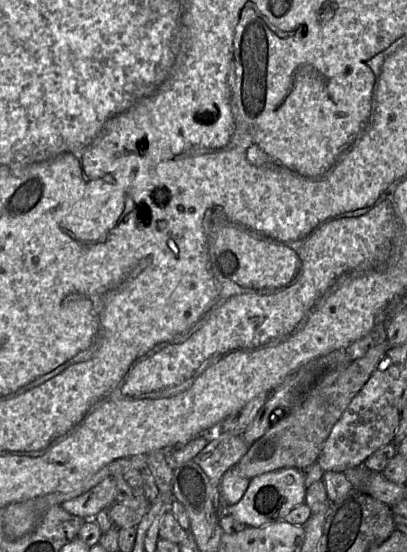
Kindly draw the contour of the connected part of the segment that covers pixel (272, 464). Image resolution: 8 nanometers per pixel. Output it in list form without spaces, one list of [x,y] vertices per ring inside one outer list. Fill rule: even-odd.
[[[387,341],[372,347],[363,357],[353,361],[334,383],[308,398],[300,407],[285,412],[263,436],[249,446],[245,455],[232,467],[235,472],[252,479],[265,472],[289,467],[300,469],[315,463],[332,427],[389,349]]]

